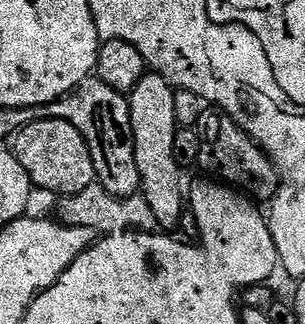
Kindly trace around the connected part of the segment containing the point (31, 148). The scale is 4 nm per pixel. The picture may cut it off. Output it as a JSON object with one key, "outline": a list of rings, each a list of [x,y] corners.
{"outline":[[[36,120],[16,133],[17,161],[29,176],[34,189],[54,192],[57,198],[74,196],[95,183],[97,171],[91,158],[89,143],[66,120]]]}

